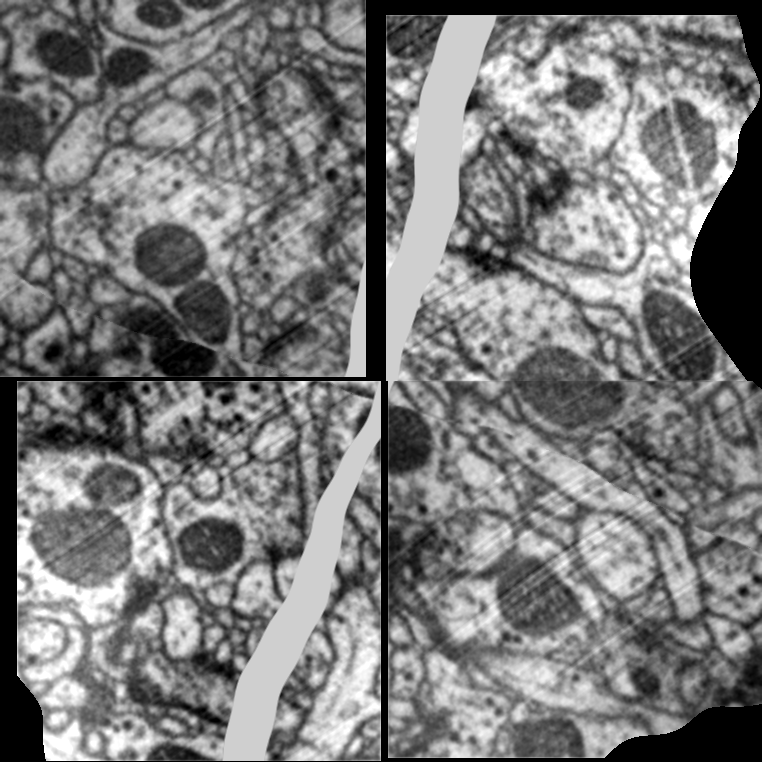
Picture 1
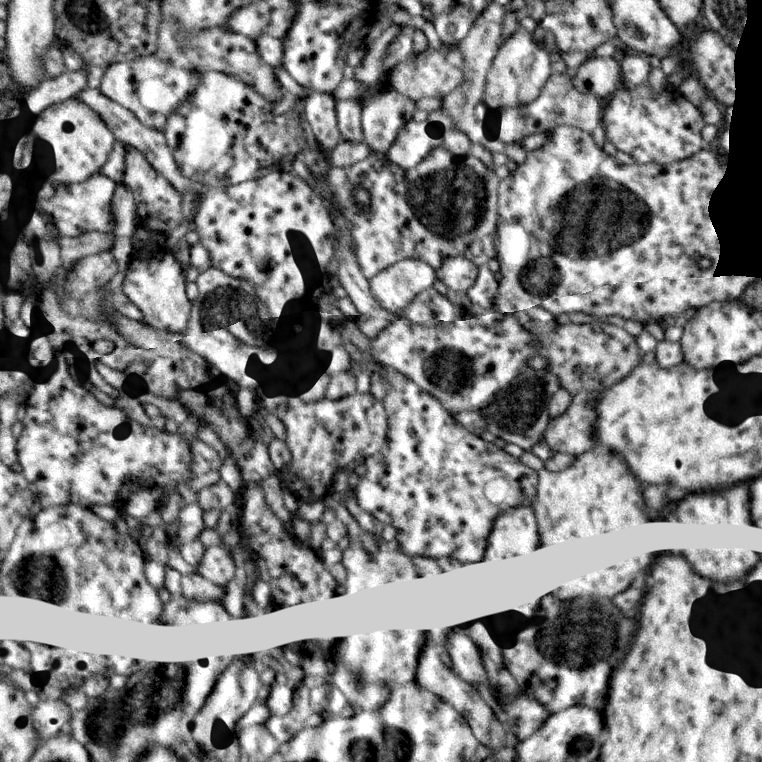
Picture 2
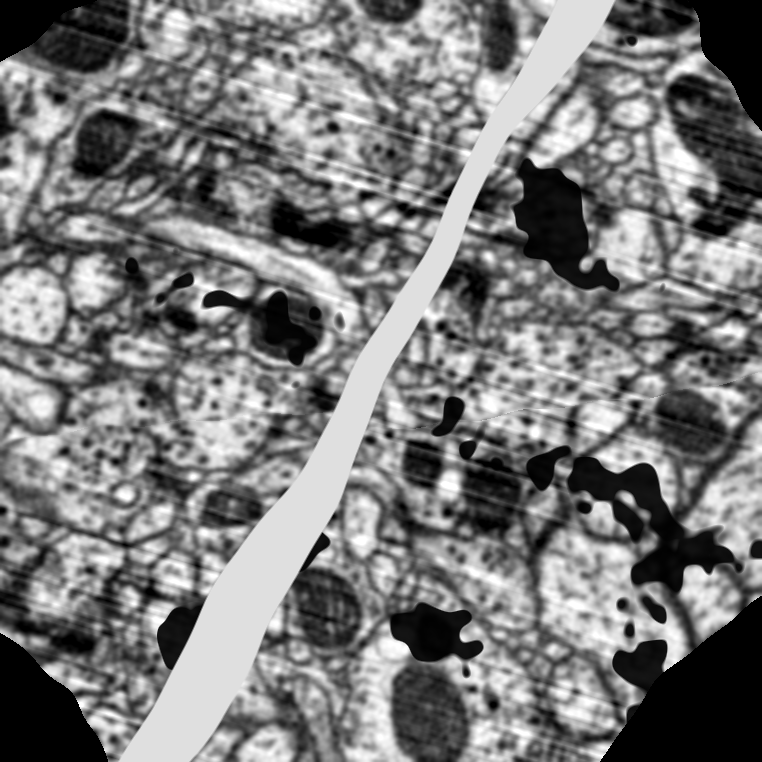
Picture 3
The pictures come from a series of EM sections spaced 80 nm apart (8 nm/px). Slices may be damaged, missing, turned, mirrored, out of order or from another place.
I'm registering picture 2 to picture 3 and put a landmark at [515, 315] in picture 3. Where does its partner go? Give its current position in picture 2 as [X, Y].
[360, 498]

